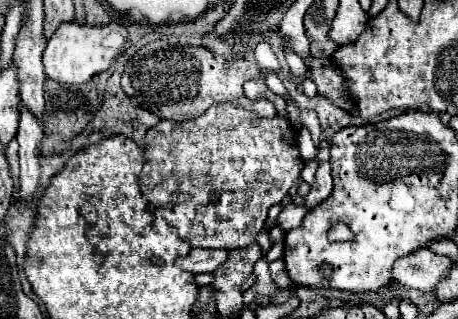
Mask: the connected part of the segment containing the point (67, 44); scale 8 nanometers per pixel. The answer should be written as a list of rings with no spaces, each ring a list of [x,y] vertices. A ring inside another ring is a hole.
[[[75,22],[61,24],[51,36],[51,40],[47,42],[47,48],[43,52],[43,66],[45,66],[47,78],[55,82],[65,82],[65,84],[83,84],[95,74],[105,72],[111,60],[119,54],[117,48],[105,46],[105,38],[111,32],[125,34],[125,30],[115,24],[109,24],[109,26],[79,26]]]

